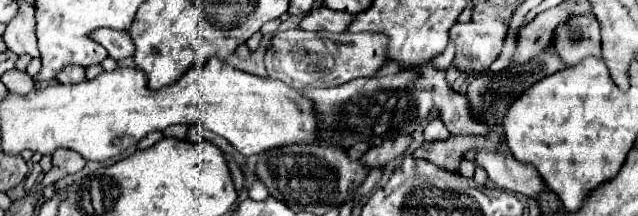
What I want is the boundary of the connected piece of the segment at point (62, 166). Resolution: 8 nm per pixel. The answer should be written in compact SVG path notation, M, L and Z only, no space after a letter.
M60 148L60 150L56 150L56 152L52 154L52 166L54 166L54 168L52 168L48 174L44 174L42 184L44 184L44 186L54 184L54 182L58 182L58 180L64 178L64 176L82 170L84 164L86 164L86 160L80 158L76 152L66 150L66 148Z

